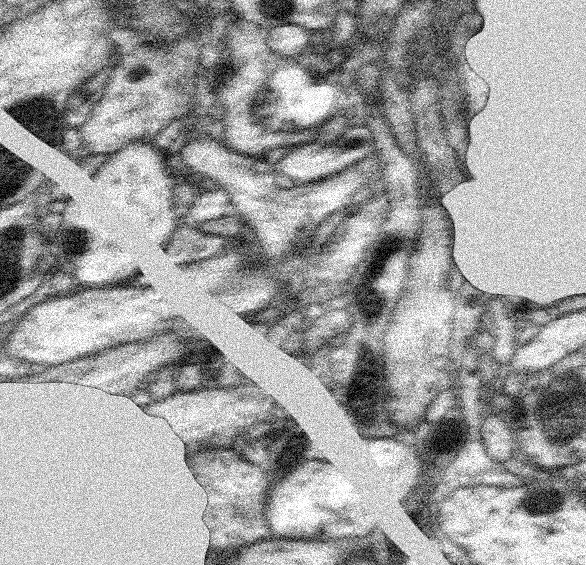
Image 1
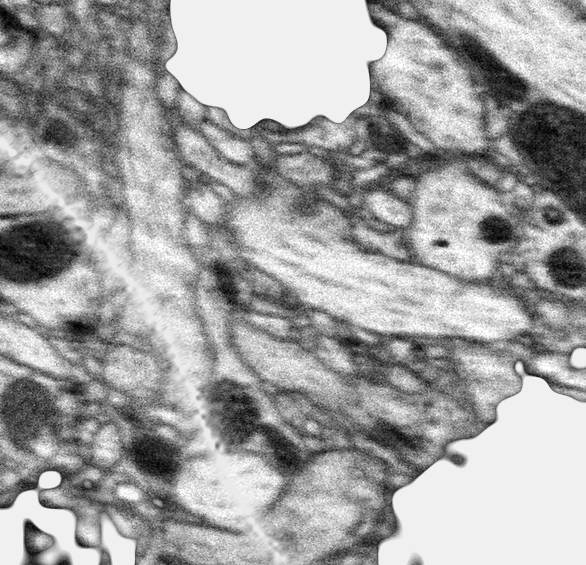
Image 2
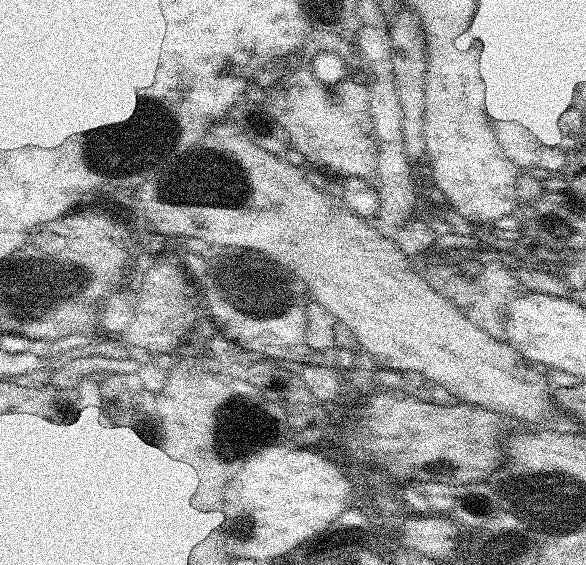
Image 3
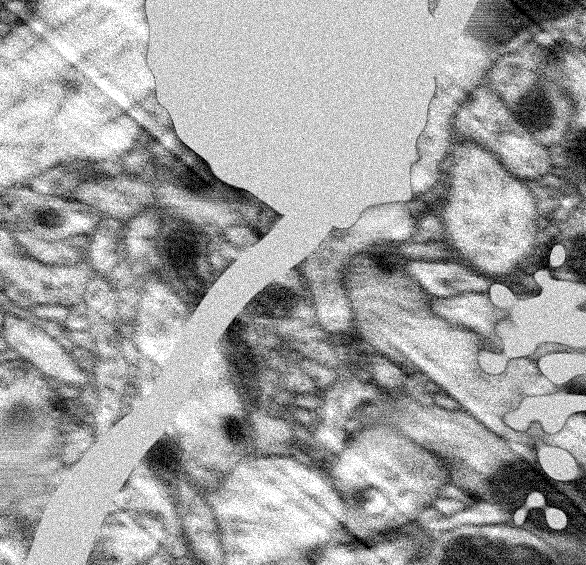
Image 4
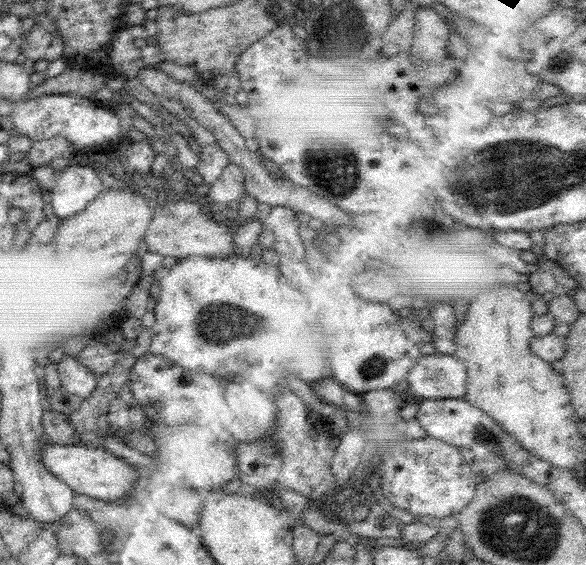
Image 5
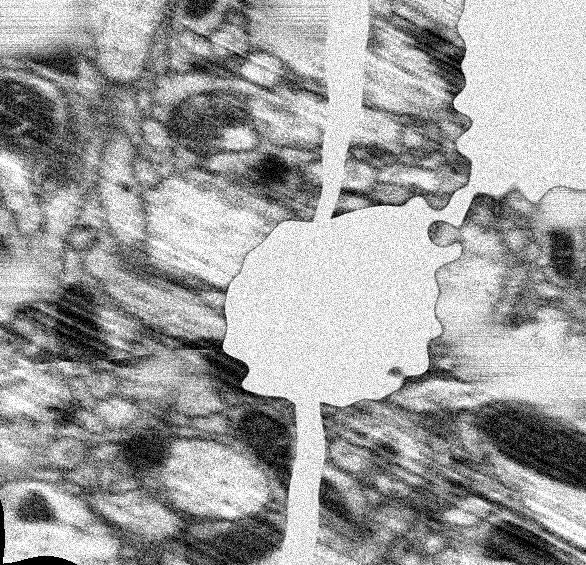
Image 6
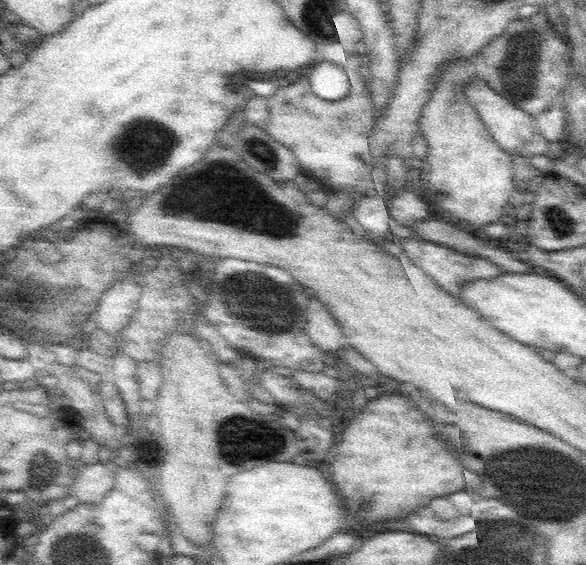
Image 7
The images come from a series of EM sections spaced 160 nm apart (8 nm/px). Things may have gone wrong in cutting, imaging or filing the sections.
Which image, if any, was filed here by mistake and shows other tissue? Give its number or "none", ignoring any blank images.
5

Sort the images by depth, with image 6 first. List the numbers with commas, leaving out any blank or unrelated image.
6, 2, 1, 4, 7, 3

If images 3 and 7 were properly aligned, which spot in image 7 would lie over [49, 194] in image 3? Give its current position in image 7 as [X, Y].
[53, 207]

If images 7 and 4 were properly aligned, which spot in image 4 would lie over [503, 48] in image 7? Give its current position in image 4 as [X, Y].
[525, 74]

